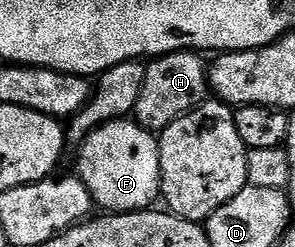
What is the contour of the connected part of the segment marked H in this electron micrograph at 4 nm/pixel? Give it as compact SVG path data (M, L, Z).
M182 49L176 53L166 53L146 62L145 83L141 96L137 99L133 119L142 129L160 134L163 130L185 114L193 112L209 97L209 65L202 61L198 52Z

